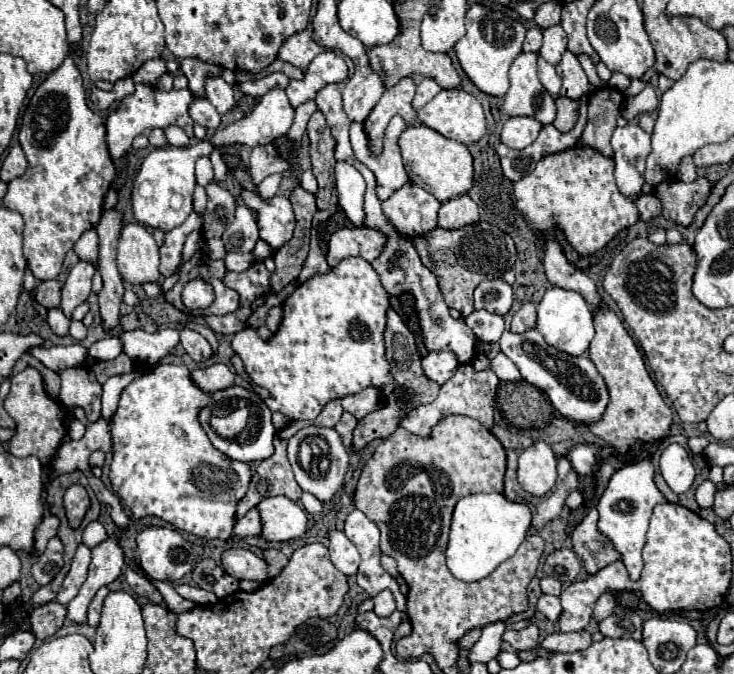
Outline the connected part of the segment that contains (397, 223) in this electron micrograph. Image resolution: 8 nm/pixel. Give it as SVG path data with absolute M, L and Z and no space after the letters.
M406 183L390 199L382 201L382 211L394 229L402 235L424 235L436 227L438 199L418 187Z

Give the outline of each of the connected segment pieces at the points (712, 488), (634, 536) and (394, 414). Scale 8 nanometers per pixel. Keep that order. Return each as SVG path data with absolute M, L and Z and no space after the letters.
M704 481L696 491L696 501L700 507L710 507L714 503L714 495L716 495L716 485L712 481Z
M644 459L644 461L636 461L636 463L630 463L630 465L624 465L622 469L618 469L610 477L604 495L596 505L596 509L600 513L598 531L602 535L606 535L606 539L610 539L614 549L620 553L620 561L624 563L632 581L640 579L640 571L644 565L642 547L646 543L644 537L648 531L648 519L650 519L652 507L658 503L666 503L666 499L654 485L654 473L650 473L650 461Z
M388 309L386 317L388 317L386 331L384 331L384 337L386 337L386 357L388 357L390 367L392 367L394 383L382 387L382 393L384 393L384 399L386 399L384 409L378 409L378 411L374 411L374 413L370 413L370 415L366 415L364 419L358 421L358 425L354 429L354 449L362 449L372 439L378 439L378 437L386 439L386 437L390 437L396 431L400 419L408 411L412 411L418 405L432 403L436 399L438 391L440 391L440 385L424 375L422 365L420 365L420 353L418 353L416 343L414 343L414 335L404 325L400 315L394 309Z

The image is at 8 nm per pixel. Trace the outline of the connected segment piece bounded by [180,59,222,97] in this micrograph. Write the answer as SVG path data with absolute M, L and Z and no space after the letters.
M182 59L180 69L188 79L188 89L194 97L204 97L204 81L210 75L222 75L222 67L208 65L198 59Z

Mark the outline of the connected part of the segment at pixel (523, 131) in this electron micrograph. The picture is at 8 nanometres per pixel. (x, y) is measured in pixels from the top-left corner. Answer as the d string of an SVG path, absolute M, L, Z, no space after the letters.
M510 117L504 123L500 139L510 149L524 149L538 137L540 129L542 125L532 117Z

